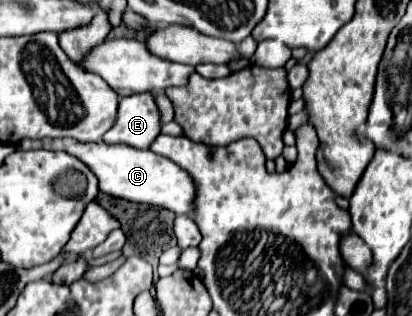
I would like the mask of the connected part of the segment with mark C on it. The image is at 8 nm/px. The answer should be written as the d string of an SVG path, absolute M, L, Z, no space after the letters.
M43 138L43 140L23 140L19 144L23 150L63 150L71 156L77 156L81 162L91 166L95 176L99 178L99 190L111 194L115 198L125 198L139 204L151 204L167 208L175 214L193 214L193 198L197 198L195 180L175 162L151 152L151 150L137 150L131 146L109 146L105 142L77 142L73 138Z

